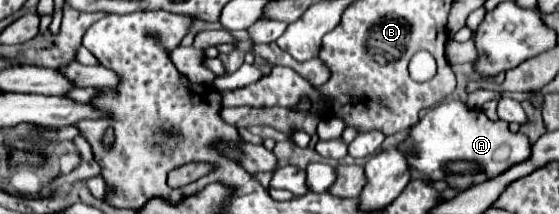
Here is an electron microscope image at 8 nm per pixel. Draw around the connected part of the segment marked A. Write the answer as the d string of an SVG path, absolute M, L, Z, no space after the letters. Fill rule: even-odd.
M440 102L410 130L410 136L400 146L402 150L418 150L416 158L408 156L412 168L430 180L446 180L452 188L468 188L502 174L510 166L522 162L530 154L528 138L518 132L512 134L504 120L488 120L482 110L470 110L462 102Z

